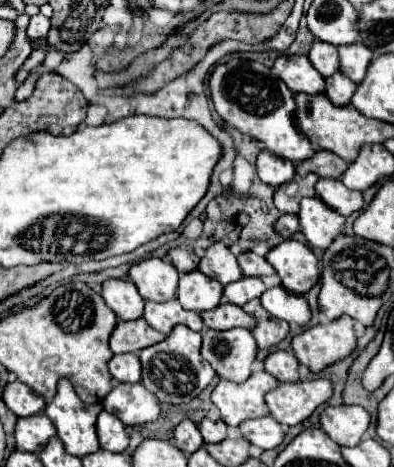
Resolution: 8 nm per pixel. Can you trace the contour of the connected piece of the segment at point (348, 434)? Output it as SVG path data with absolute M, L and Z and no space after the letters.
M327 405L319 417L321 429L339 445L357 445L369 425L369 413L359 405Z

